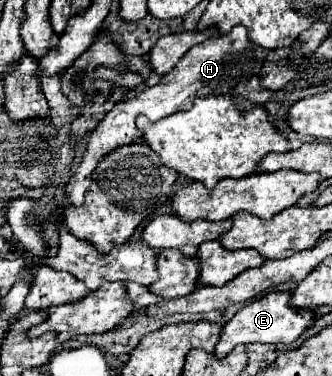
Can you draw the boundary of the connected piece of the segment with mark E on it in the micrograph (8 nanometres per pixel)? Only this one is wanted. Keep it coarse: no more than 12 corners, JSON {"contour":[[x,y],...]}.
{"contour":[[268,292],[240,308],[214,348],[222,360],[238,344],[290,344],[314,322]]}

